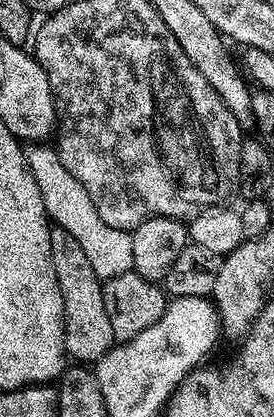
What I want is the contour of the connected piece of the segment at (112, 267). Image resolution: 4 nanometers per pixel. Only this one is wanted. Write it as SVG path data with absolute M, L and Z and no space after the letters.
M35 144L25 150L25 159L31 176L35 176L35 184L39 184L39 196L43 196L43 208L49 214L50 223L58 231L66 233L79 248L83 248L98 278L108 280L130 273L133 269L132 233L111 228L111 224L103 221L103 216L99 216L95 208L95 200L91 200L87 188L83 188L83 184L79 184L79 180L75 180L67 168L63 168L63 160L59 160L56 149L47 144Z

